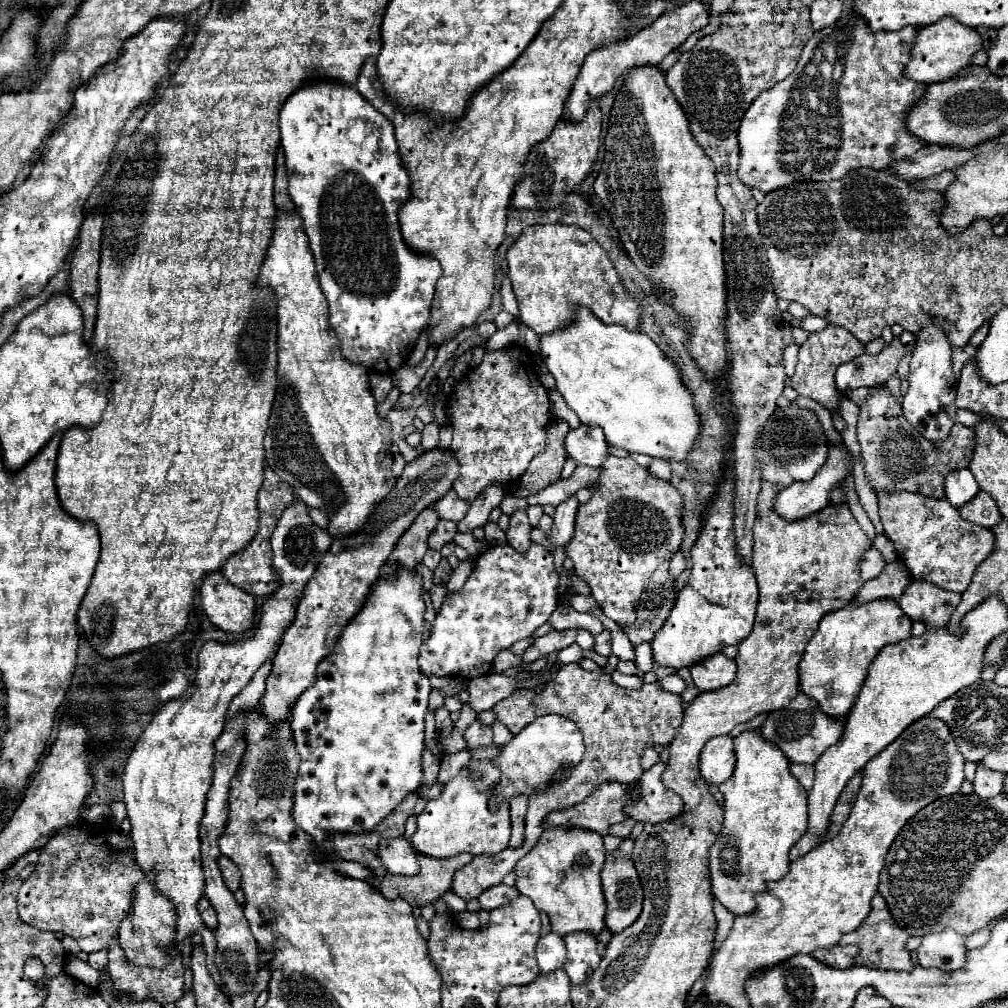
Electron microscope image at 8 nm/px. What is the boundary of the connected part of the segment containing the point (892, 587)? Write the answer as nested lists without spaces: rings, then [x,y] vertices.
[[[895,559],[885,565],[885,569],[881,571],[881,575],[877,579],[871,579],[861,587],[861,591],[857,595],[857,603],[863,605],[869,601],[877,601],[877,599],[899,601],[905,587],[909,585],[909,581],[911,581],[911,577],[909,577],[905,563],[901,563],[901,559]]]

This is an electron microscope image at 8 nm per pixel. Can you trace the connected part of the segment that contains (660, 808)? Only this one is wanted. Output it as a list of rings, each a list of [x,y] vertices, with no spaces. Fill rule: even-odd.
[[[657,763],[633,783],[633,793],[637,797],[627,805],[629,817],[643,823],[663,823],[681,813],[683,801],[675,791],[663,785],[663,771],[665,763]]]

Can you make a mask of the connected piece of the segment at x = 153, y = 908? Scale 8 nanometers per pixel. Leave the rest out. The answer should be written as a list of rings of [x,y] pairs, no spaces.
[[[143,879],[135,887],[133,903],[127,911],[127,917],[121,921],[121,927],[119,927],[119,943],[121,943],[127,959],[133,965],[149,965],[149,967],[157,967],[157,969],[165,967],[165,963],[169,963],[171,959],[165,955],[163,945],[173,947],[175,921],[177,921],[177,915],[173,911],[173,905],[165,897],[155,893],[151,883],[147,883]]]

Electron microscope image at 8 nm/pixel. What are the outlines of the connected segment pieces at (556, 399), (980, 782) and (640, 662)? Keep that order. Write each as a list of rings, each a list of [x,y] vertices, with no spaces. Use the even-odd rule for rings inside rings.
[[[557,390],[549,392],[549,401],[551,401],[551,413],[555,419],[567,421],[571,427],[579,427],[579,419],[575,417],[575,413],[569,409],[565,400]]]
[[[979,763],[975,779],[973,779],[973,791],[981,799],[991,799],[991,797],[1003,793],[1003,779],[1005,779],[1003,773],[991,771],[983,763]]]
[[[647,642],[641,643],[638,647],[636,647],[634,662],[642,674],[651,671],[653,664],[653,655],[652,649],[649,647],[649,644]]]

